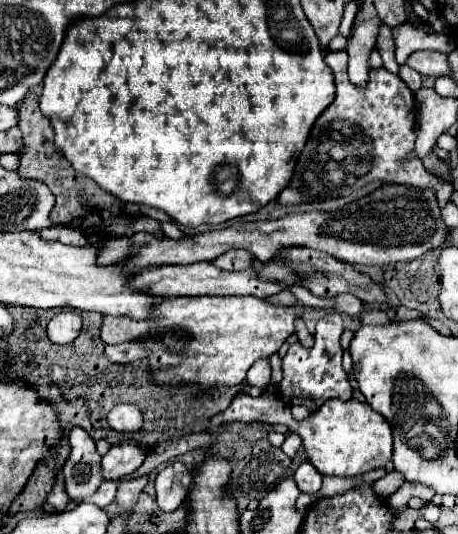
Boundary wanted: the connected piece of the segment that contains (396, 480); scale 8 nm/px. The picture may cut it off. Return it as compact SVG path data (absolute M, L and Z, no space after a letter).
M392 471L392 473L386 473L382 479L374 481L372 489L374 489L376 497L388 499L390 495L394 495L402 487L402 483L404 483L404 477L398 471Z

